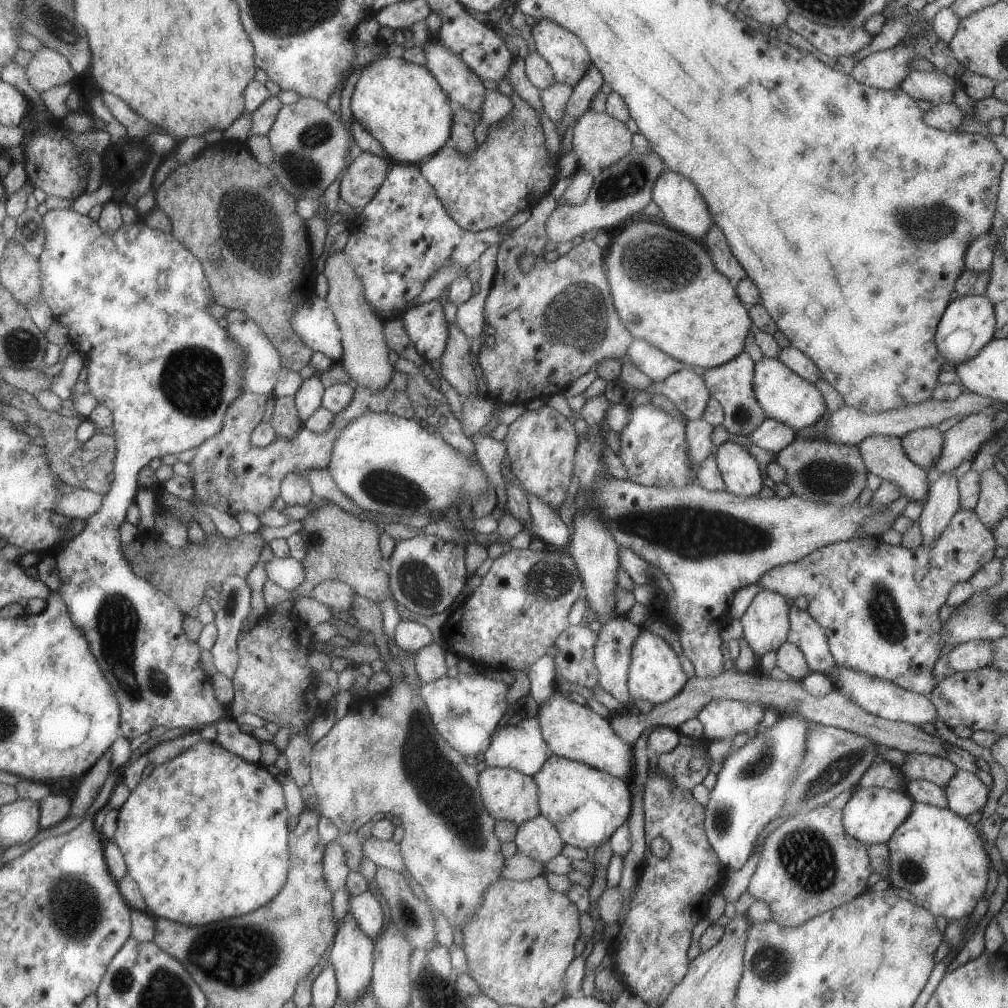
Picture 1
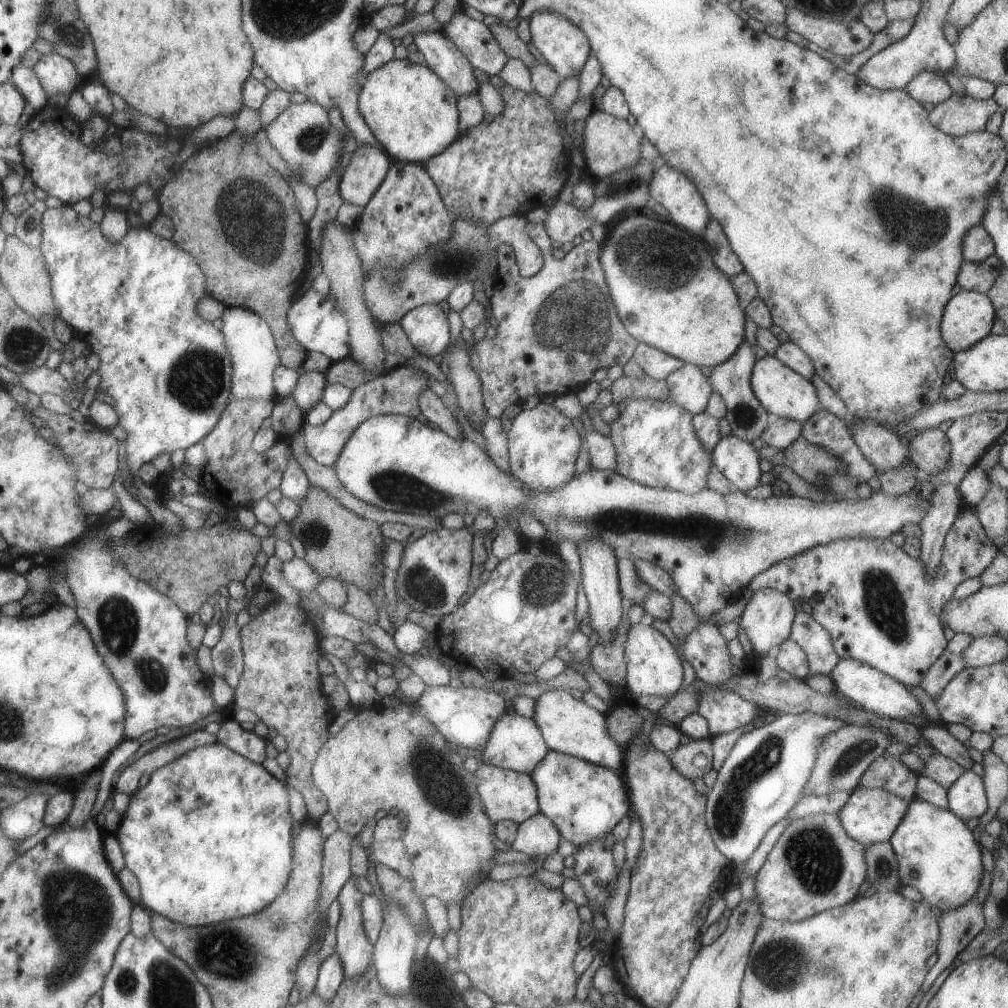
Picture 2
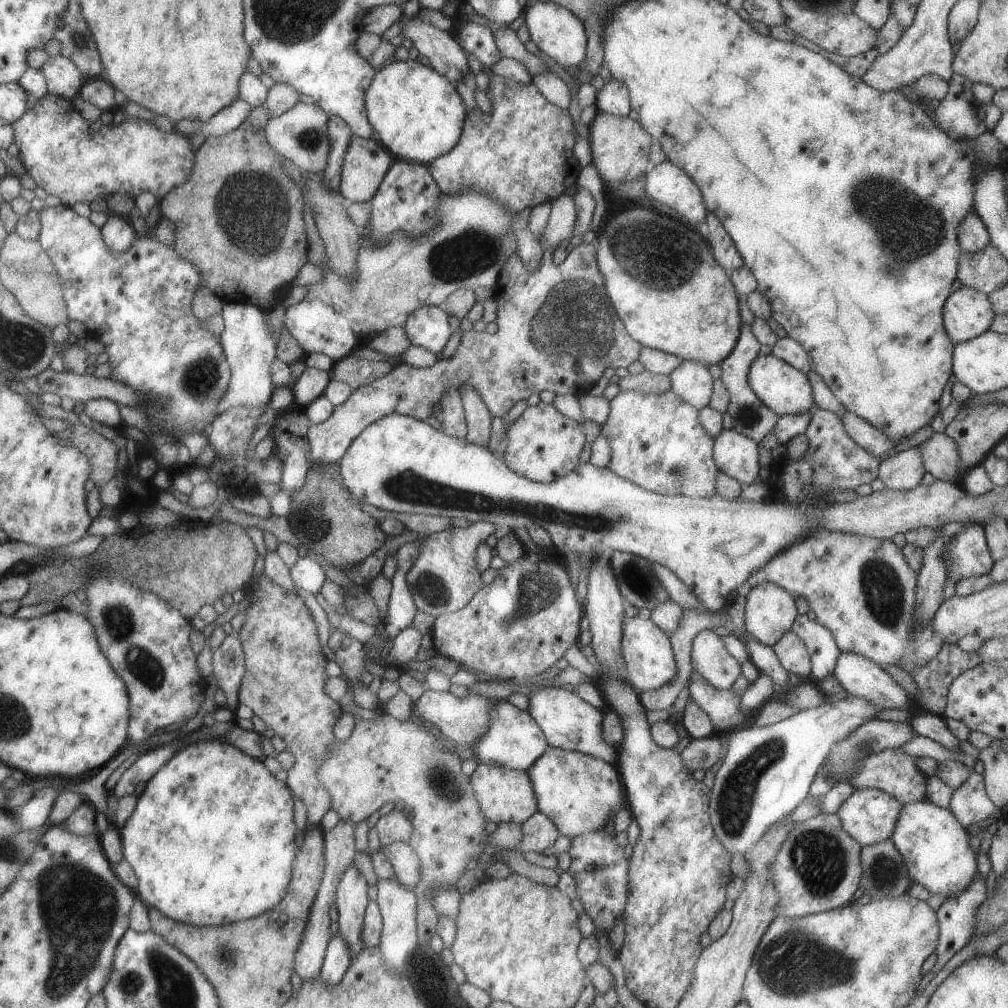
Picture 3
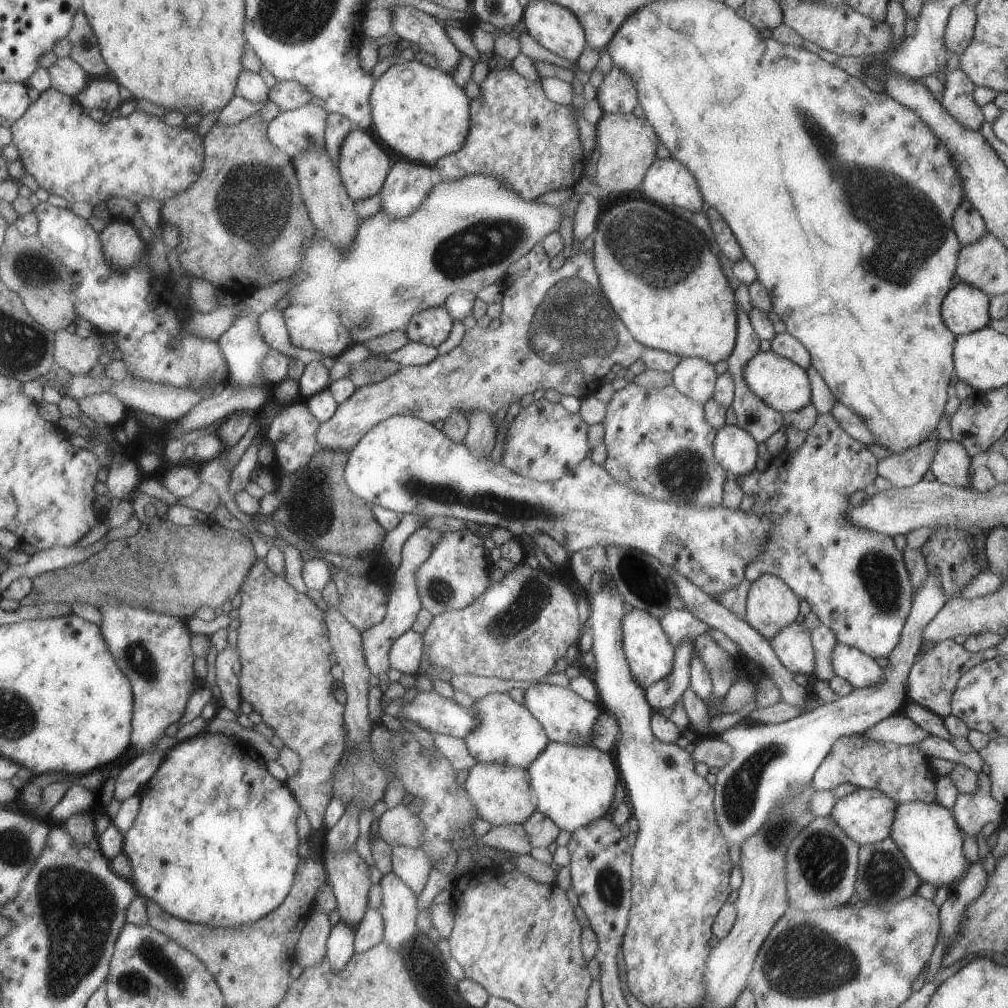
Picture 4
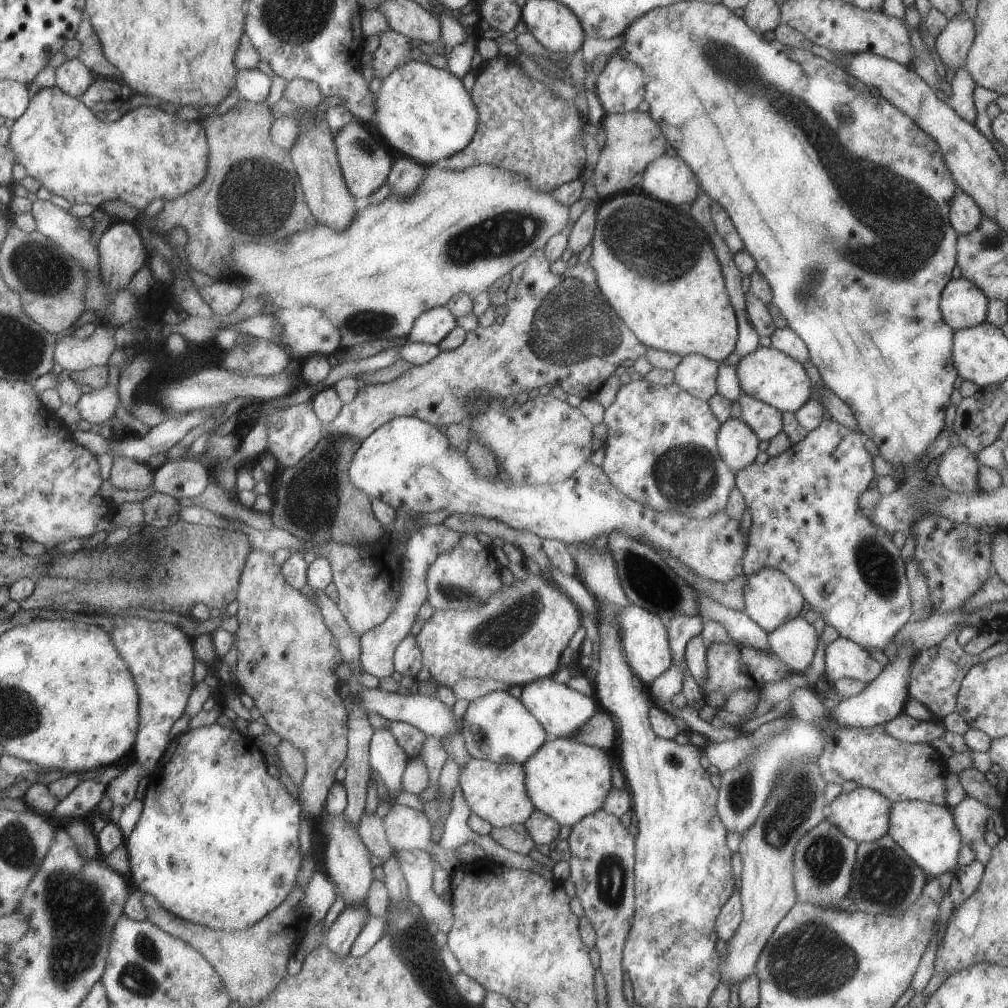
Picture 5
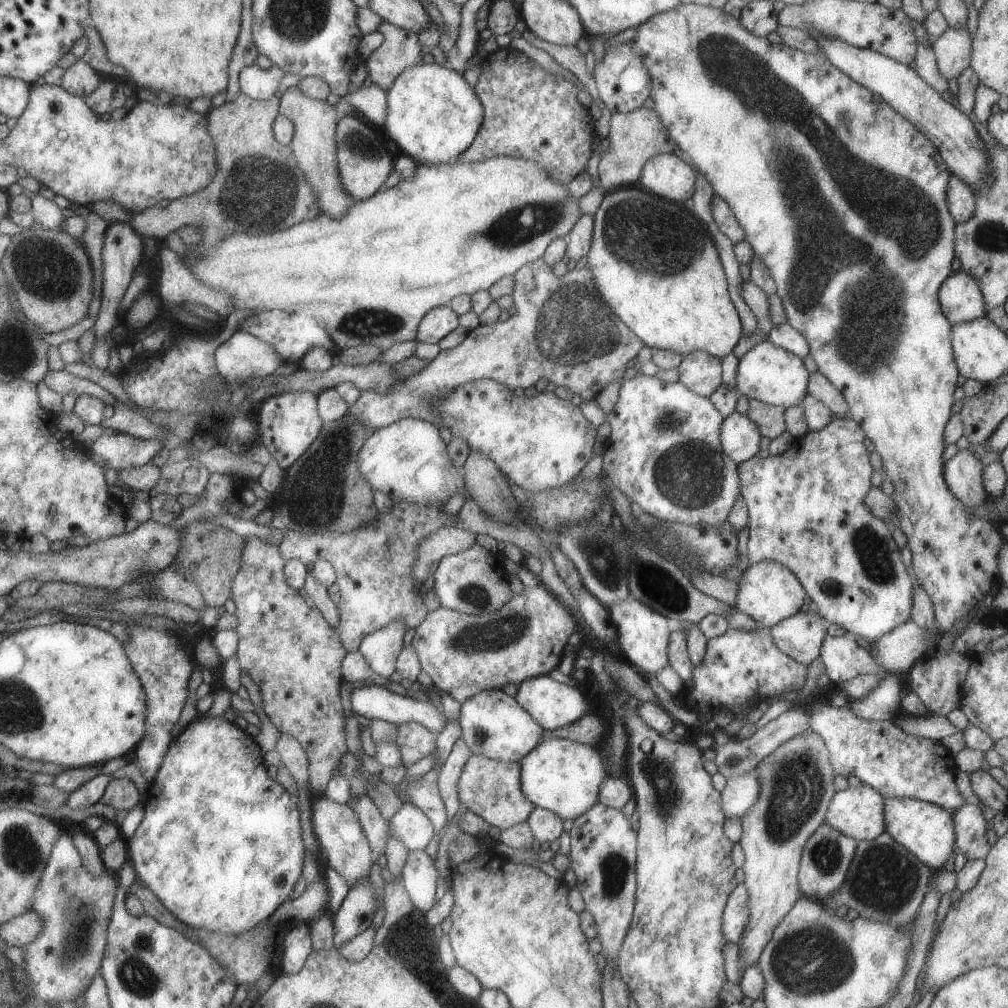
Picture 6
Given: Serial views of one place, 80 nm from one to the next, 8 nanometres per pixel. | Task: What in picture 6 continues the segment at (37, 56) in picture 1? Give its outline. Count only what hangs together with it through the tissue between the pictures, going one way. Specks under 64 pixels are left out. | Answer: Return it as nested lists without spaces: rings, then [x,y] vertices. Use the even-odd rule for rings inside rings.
[[[79,59],[64,69],[60,86],[73,96],[85,98],[98,87],[101,82],[99,76],[85,61]]]

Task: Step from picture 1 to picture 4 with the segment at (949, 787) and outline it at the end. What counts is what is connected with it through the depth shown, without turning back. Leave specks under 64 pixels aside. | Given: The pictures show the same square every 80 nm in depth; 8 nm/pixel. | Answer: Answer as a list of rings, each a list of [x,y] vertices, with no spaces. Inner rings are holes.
[[[978,774],[978,789],[973,794],[959,793],[952,815],[965,837],[981,833],[987,822],[998,823],[1004,818],[1004,806],[990,795],[990,778],[988,774]]]

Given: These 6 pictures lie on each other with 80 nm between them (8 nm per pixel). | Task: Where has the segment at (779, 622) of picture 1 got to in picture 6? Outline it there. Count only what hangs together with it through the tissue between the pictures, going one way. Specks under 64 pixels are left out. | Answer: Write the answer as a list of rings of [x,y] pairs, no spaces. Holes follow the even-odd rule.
[[[775,561],[750,564],[738,578],[734,606],[757,624],[771,628],[801,608],[807,593],[799,579],[787,567]]]

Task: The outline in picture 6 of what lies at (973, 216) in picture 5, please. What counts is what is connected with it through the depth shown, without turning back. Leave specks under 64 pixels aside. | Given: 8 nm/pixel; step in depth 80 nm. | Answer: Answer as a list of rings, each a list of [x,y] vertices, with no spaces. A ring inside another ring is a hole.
[[[951,172],[946,188],[946,203],[955,224],[966,221],[973,214],[974,192],[963,179],[959,180]]]

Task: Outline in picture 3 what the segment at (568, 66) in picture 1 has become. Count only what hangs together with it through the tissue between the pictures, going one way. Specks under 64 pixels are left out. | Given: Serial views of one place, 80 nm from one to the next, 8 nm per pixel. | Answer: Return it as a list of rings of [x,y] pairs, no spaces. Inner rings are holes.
[[[537,1],[523,9],[523,22],[537,48],[559,66],[577,66],[586,58],[586,34],[583,23],[570,11],[549,1]]]

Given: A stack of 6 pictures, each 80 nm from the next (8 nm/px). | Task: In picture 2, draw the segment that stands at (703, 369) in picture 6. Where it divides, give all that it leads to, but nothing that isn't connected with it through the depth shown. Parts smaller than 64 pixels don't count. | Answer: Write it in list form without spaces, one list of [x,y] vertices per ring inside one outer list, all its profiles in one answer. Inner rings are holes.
[[[683,363],[680,369],[670,372],[664,379],[671,401],[692,416],[705,410],[712,386],[697,365]]]

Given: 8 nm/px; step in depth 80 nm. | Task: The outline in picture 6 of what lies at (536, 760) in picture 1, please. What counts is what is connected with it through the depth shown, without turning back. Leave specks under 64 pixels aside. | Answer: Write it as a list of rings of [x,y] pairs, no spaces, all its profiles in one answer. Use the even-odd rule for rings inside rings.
[[[483,689],[462,702],[458,723],[462,732],[460,736],[472,754],[494,761],[517,762],[542,740],[542,728],[513,697],[501,689]]]

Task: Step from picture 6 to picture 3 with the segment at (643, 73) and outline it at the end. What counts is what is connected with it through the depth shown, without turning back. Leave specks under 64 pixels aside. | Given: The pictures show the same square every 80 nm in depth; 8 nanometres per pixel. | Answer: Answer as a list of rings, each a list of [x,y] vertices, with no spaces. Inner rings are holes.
[[[611,77],[608,82],[604,83],[601,90],[596,92],[594,104],[602,113],[627,117],[630,110],[627,87]]]

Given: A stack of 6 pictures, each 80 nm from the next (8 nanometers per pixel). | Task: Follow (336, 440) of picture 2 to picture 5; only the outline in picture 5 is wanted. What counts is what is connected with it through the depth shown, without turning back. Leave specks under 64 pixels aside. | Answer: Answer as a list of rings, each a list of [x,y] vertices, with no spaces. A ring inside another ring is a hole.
[[[542,249],[515,265],[509,272],[511,280],[506,290],[507,314],[501,324],[477,326],[467,331],[461,345],[448,351],[439,351],[429,362],[413,365],[395,380],[374,385],[363,384],[351,402],[343,403],[339,414],[324,425],[324,434],[349,435],[360,442],[382,424],[395,417],[415,417],[433,426],[449,423],[469,423],[471,405],[478,407],[478,390],[503,400],[509,394],[529,392],[545,384],[559,386],[568,395],[583,399],[593,398],[600,386],[613,375],[615,368],[625,360],[635,360],[646,353],[646,347],[614,314],[598,287],[594,270],[588,262],[567,267],[561,274],[549,271]]]

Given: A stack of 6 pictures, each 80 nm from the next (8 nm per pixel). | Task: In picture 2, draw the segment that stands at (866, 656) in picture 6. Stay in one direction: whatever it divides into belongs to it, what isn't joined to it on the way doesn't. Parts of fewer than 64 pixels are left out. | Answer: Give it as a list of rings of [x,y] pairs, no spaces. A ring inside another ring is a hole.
[[[853,657],[840,658],[829,675],[833,681],[835,691],[847,696],[851,702],[857,704],[857,707],[868,710],[869,714],[877,713],[881,717],[888,716],[889,719],[923,714],[921,706],[903,684],[889,677],[887,673],[880,673],[876,668],[857,661]]]

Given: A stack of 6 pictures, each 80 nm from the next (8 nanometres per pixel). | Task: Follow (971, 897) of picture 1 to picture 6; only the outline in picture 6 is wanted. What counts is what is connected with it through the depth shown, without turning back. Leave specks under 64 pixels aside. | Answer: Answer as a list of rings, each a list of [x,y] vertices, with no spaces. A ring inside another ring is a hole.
[[[911,797],[883,799],[884,831],[933,872],[939,872],[951,852],[957,851],[951,812]]]

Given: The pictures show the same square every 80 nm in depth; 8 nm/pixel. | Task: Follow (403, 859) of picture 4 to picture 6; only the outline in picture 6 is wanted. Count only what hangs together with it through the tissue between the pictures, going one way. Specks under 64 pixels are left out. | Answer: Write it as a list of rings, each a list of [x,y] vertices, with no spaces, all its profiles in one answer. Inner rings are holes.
[[[413,849],[408,852],[400,880],[414,908],[423,914],[435,904],[433,897],[437,878],[433,859],[424,850]]]

